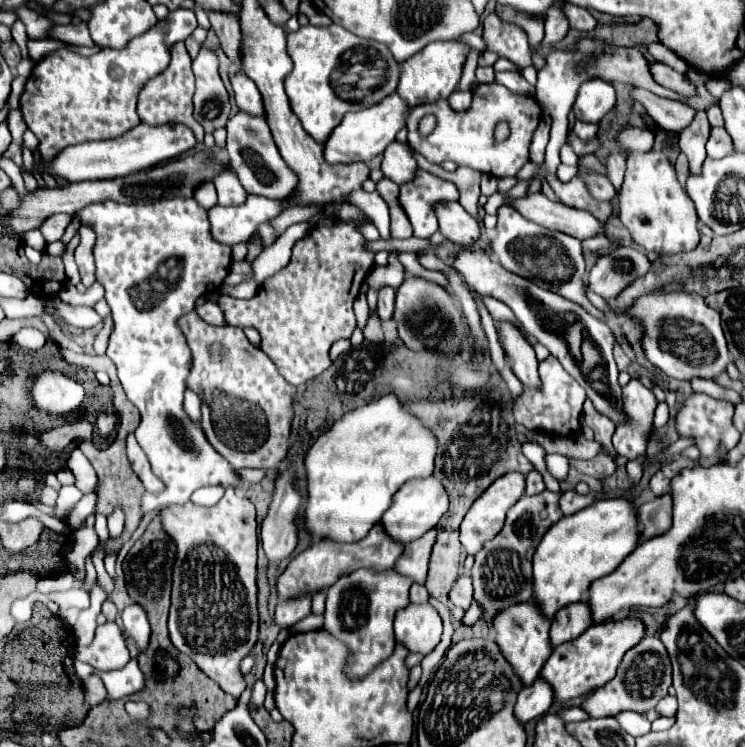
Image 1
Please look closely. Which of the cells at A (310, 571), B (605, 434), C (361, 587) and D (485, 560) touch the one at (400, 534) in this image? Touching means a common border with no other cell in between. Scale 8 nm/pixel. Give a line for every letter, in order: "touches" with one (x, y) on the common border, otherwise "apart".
A: touches (390, 535)
B: apart
C: apart
D: apart

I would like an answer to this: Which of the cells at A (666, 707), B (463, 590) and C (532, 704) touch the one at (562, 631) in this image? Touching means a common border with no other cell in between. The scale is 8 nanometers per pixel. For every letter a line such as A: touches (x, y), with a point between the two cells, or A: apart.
A: apart
B: apart
C: apart

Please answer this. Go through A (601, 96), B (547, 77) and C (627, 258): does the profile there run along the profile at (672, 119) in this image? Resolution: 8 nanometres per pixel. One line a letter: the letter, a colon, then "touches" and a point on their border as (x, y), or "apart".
A: apart
B: touches (674, 99)
C: apart

